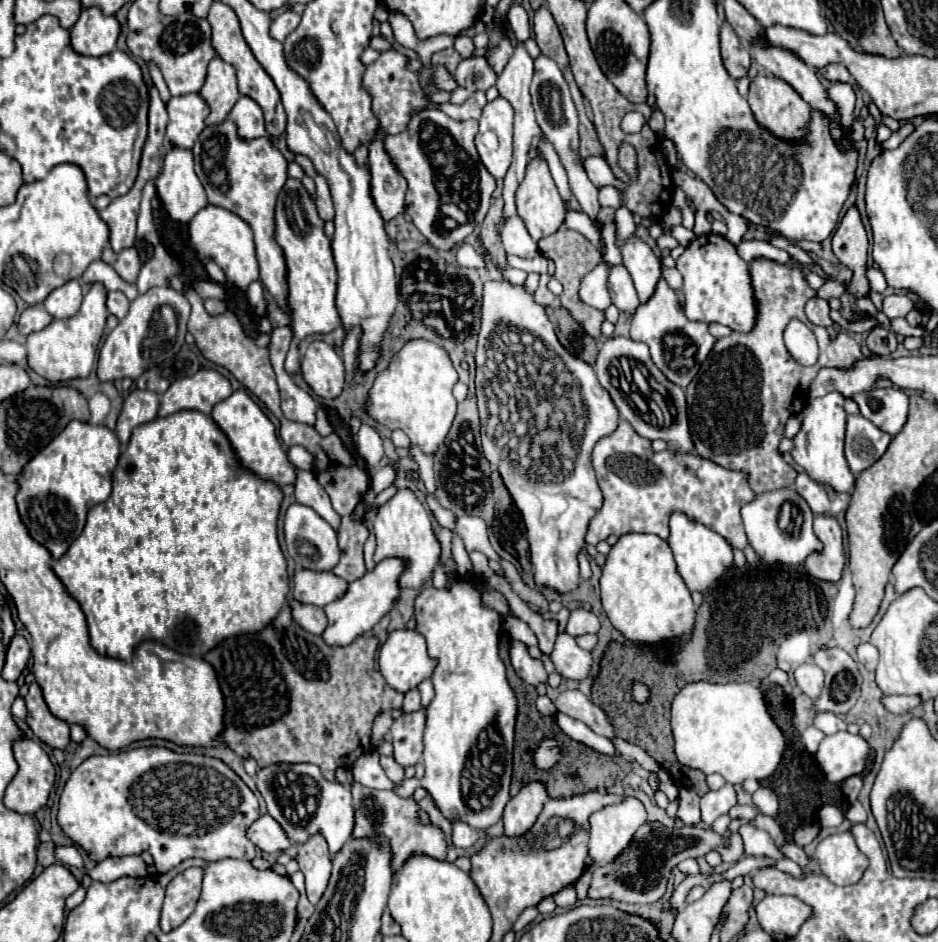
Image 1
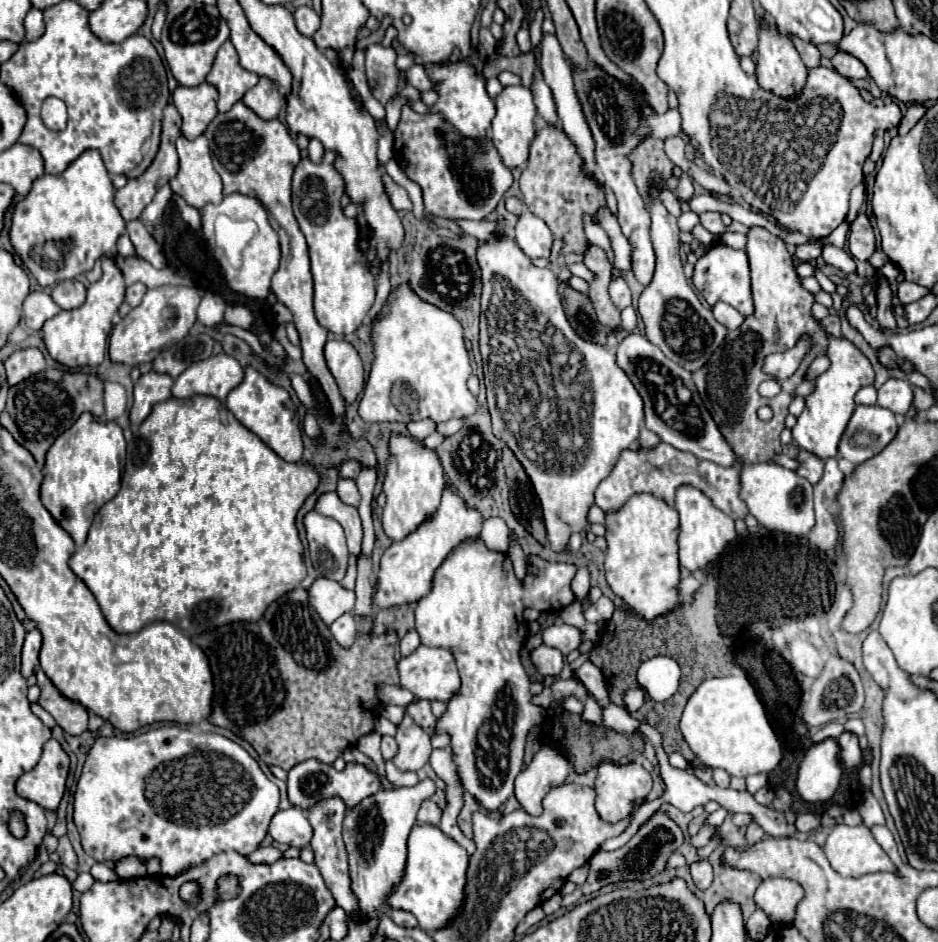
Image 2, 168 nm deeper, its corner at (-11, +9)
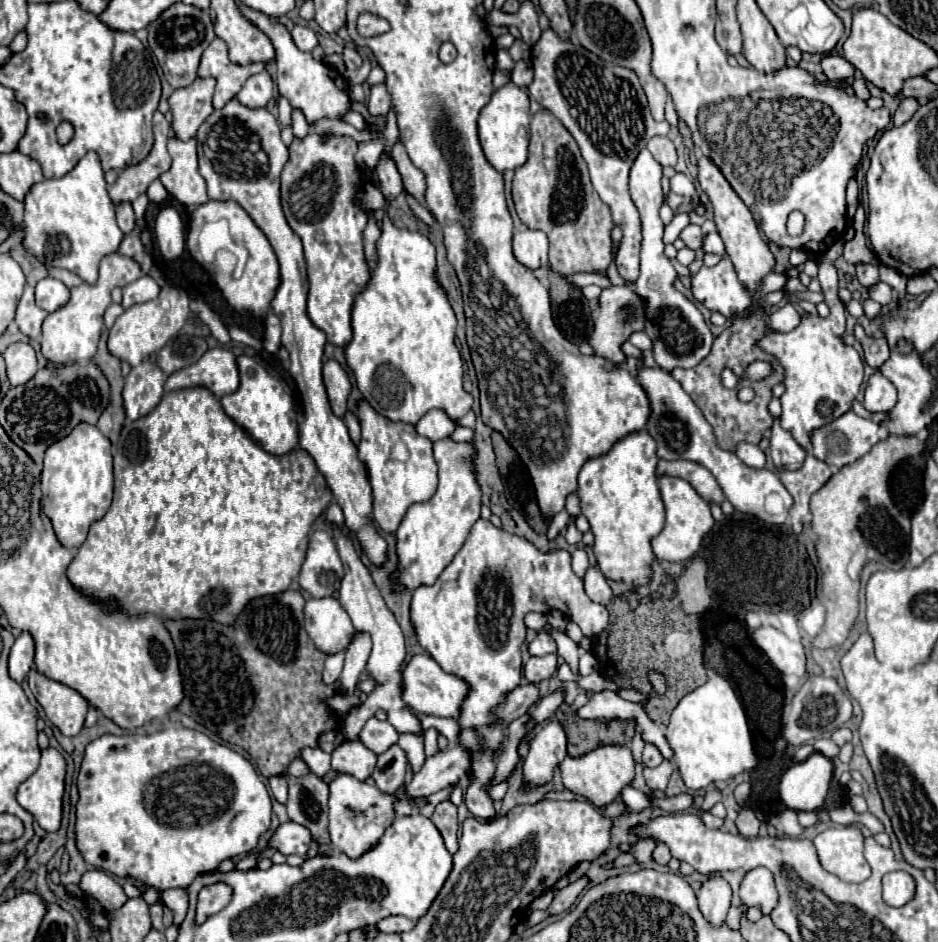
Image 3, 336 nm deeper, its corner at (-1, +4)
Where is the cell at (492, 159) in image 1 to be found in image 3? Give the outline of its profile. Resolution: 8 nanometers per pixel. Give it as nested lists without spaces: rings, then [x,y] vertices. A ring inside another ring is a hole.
[[[514,82],[504,84],[502,88],[494,90],[490,102],[480,110],[478,118],[478,132],[480,144],[488,162],[498,170],[514,170],[522,166],[528,158],[528,142],[530,142],[530,98],[528,92]]]

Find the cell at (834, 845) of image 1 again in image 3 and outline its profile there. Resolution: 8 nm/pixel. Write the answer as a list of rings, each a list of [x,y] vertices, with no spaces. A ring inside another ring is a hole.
[[[830,826],[812,840],[820,864],[844,882],[862,882],[870,876],[870,868],[862,858],[864,834],[858,826]]]

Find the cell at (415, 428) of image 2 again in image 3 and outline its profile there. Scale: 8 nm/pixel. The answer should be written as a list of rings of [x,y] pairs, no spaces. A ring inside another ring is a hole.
[[[430,410],[416,424],[416,430],[422,436],[430,438],[432,442],[436,442],[436,440],[442,440],[442,438],[450,436],[456,430],[456,420],[452,420],[450,416],[446,416],[446,412],[442,412],[442,410]]]

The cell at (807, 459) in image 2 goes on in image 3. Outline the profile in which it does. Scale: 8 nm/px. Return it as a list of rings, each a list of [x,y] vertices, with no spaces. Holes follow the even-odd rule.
[[[775,419],[772,424],[772,436],[770,436],[770,456],[774,460],[776,466],[788,468],[788,470],[796,470],[802,466],[804,462],[804,448],[790,436],[790,432],[786,432],[780,426],[780,419]]]

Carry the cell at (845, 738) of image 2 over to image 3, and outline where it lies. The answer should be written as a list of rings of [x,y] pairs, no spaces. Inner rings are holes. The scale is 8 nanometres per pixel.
[[[820,738],[820,740],[814,742],[814,752],[824,754],[826,758],[836,758],[838,756],[838,750],[840,748],[832,740],[828,740],[828,738]]]

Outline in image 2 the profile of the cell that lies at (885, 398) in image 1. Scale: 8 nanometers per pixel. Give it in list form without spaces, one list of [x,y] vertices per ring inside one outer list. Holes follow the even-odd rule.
[[[888,379],[878,389],[878,407],[890,409],[896,415],[906,415],[912,405],[912,383],[908,379]]]

